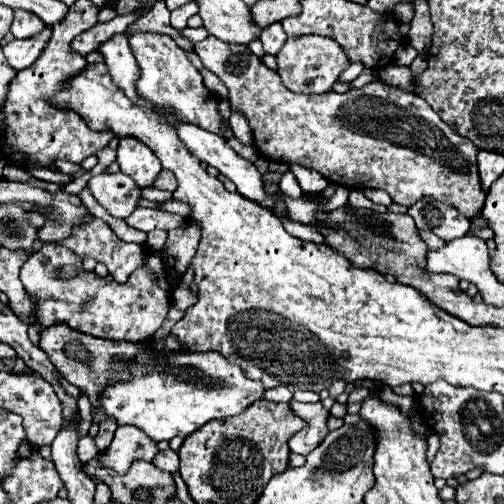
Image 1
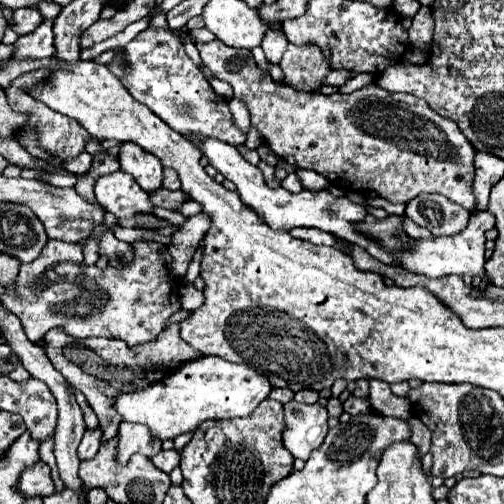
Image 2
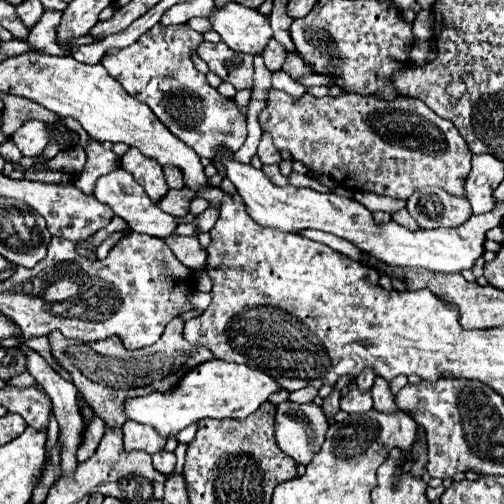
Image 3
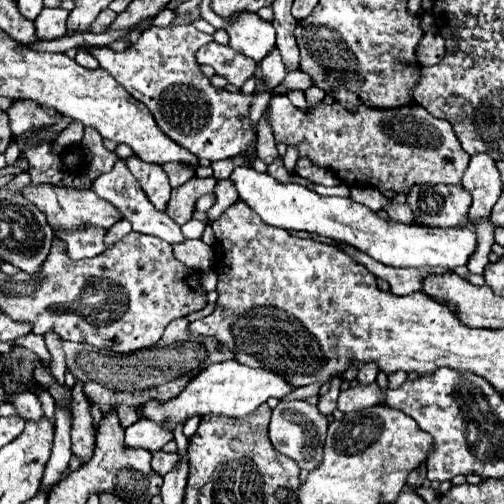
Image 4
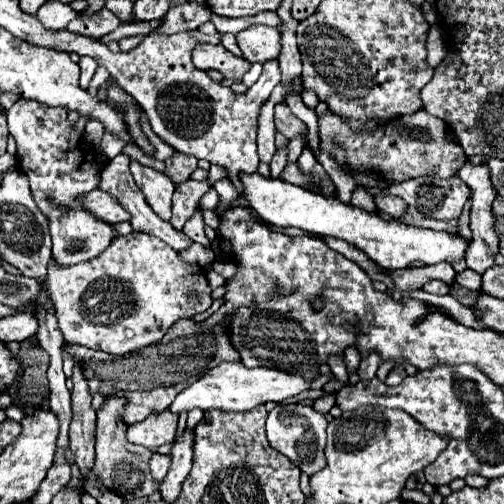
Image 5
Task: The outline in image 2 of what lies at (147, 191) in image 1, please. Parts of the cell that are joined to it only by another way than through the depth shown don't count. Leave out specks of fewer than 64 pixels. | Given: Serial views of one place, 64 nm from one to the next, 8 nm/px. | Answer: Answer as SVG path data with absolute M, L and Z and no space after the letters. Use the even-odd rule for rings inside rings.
M160 188L160 190L152 192L149 195L149 198L155 206L171 211L178 210L178 206L186 200L186 196L184 196L180 190L170 192L170 190L164 190L164 188Z

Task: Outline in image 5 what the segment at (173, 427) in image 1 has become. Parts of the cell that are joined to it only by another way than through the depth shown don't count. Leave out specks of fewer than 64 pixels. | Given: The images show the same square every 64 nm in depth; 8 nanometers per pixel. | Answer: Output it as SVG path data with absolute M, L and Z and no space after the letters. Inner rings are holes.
M224 362L216 368L208 370L202 378L198 378L194 384L190 384L184 392L176 396L176 400L168 406L176 416L182 412L190 412L194 408L200 408L204 412L208 410L222 410L222 412L248 412L256 408L258 404L266 402L284 402L290 396L296 396L298 392L306 390L310 382L304 382L300 376L290 376L280 370L272 368L246 368L242 362Z

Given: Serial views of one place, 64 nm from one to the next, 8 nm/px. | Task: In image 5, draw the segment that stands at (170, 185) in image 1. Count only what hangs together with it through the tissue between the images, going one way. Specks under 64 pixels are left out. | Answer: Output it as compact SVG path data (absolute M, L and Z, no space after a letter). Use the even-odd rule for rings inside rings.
M172 156L166 160L166 174L174 184L182 184L190 178L190 174L198 168L198 160L194 156Z

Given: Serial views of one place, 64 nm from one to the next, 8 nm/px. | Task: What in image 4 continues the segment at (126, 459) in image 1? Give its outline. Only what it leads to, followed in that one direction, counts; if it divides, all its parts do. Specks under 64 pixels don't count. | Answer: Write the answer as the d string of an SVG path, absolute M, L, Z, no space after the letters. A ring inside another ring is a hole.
M138 420L126 428L126 440L132 448L144 448L148 452L160 450L172 440L172 432L150 420Z

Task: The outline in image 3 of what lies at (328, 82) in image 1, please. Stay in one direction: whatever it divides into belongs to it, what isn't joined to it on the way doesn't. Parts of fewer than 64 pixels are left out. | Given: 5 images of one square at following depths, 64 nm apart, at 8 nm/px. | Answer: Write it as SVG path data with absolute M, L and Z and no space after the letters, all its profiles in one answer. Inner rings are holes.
M292 52L292 56L286 56L286 62L284 62L284 72L288 72L294 80L300 80L308 74L314 74L312 72L312 66L298 54L298 52Z

